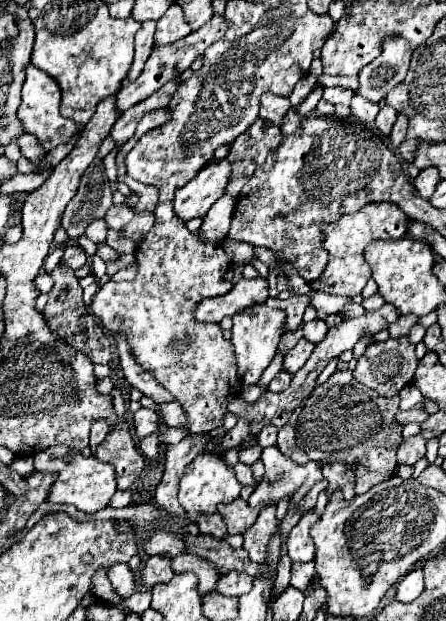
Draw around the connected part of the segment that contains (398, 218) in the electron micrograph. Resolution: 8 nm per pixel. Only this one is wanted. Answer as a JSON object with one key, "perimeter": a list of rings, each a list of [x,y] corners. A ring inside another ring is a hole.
{"perimeter":[[[372,202],[360,208],[354,214],[342,216],[338,222],[322,226],[322,248],[328,252],[330,260],[320,278],[310,282],[314,290],[338,296],[356,296],[362,292],[366,282],[370,280],[370,270],[366,270],[364,248],[374,240],[398,240],[406,234],[408,216],[392,202]]]}

